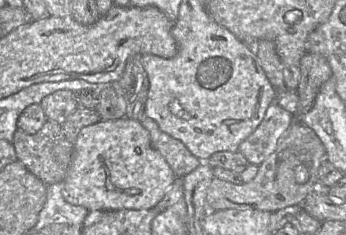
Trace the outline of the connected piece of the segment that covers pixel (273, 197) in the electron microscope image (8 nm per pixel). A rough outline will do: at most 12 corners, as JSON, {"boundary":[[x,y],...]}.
{"boundary":[[294,121],[250,182],[214,177],[211,211],[275,212],[320,190],[326,149]]}

